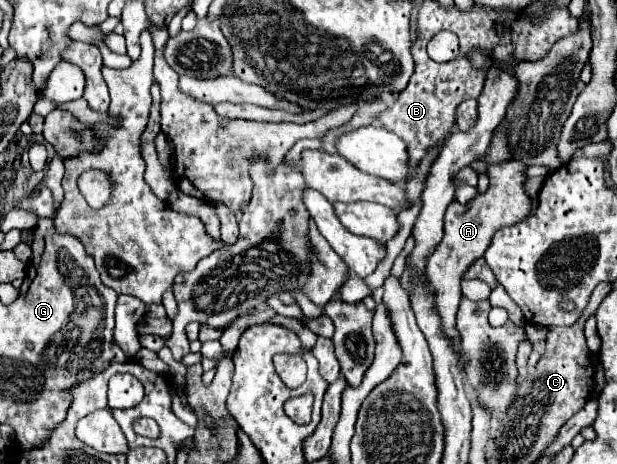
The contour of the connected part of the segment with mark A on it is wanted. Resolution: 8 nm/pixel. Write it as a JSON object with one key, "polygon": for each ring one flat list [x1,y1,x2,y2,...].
{"polygon":[[500,161,490,165,490,187,486,193,478,193,470,203,464,207,458,201,452,201,444,213,444,237,442,241,430,251,426,257,426,277,430,277,430,285,434,285,434,293,438,293,438,313,442,313,442,323,446,335,454,341,454,347,460,351,458,345,458,331,454,329,458,301,460,301,460,281,464,271,472,261,484,255,486,247,490,245,494,233,502,227,514,225,524,221,530,213,530,197,524,193,524,165,520,161]]}

